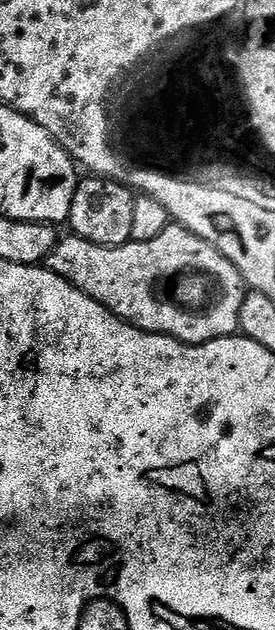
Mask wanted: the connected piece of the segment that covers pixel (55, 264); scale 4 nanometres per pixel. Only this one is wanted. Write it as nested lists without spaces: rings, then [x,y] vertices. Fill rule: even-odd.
[[[169,222],[168,227],[162,229],[162,233],[158,233],[152,241],[131,242],[121,247],[94,245],[90,241],[79,239],[74,234],[69,234],[67,238],[57,241],[52,252],[49,253],[46,260],[48,270],[58,273],[58,277],[73,283],[82,293],[94,297],[94,301],[106,305],[106,309],[113,311],[125,323],[133,323],[138,329],[155,335],[174,337],[183,343],[209,343],[239,332],[240,310],[246,294],[246,284],[242,273],[238,273],[238,269],[234,265],[234,261],[230,261],[230,257],[226,257],[218,249],[214,249],[214,245],[210,245],[210,241],[190,233],[190,229],[186,229],[181,223]],[[185,273],[199,273],[207,276],[216,287],[220,286],[220,296],[216,295],[210,305],[199,310],[189,310],[187,307],[177,306],[175,302],[168,299],[167,303],[166,300],[156,296],[156,283],[170,278],[171,275],[180,277]]]

